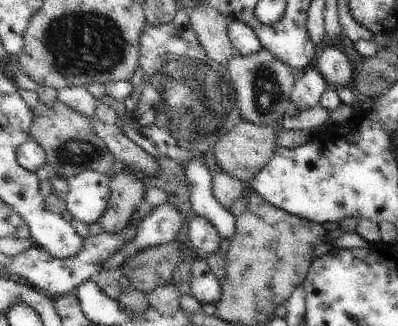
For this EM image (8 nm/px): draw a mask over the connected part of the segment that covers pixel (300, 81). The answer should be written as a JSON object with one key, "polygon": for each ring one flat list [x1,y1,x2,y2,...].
{"polygon":[[311,66,295,79,290,103,299,111,307,111,320,105,323,92,329,87,323,76]]}

